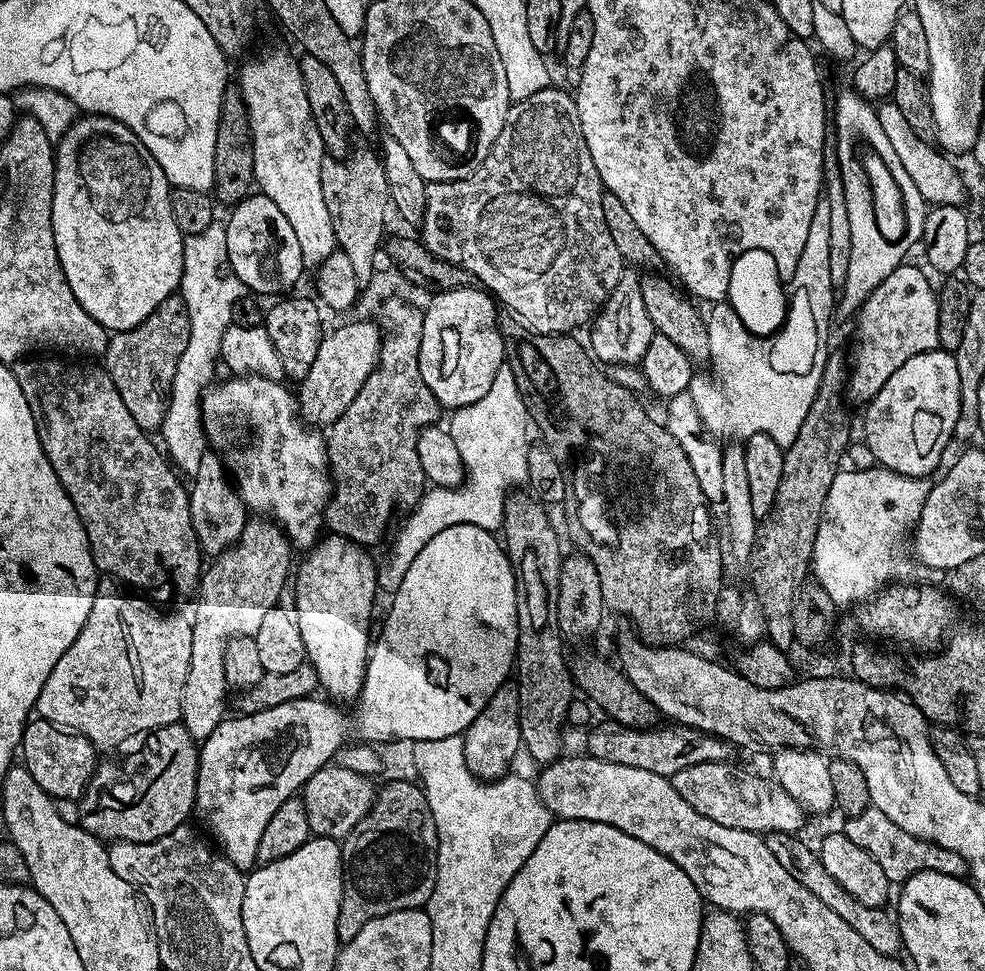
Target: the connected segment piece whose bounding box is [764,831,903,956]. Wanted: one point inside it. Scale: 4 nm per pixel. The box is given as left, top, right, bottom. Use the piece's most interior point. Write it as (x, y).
(879, 928)

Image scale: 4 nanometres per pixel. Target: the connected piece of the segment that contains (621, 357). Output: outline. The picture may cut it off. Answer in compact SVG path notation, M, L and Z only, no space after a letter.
M621 271L618 286L614 286L614 290L608 295L608 300L603 308L596 313L591 321L592 344L590 343L590 352L601 365L639 365L644 359L646 350L650 346L650 338L654 335L654 329L650 322L650 314L646 314L646 305L642 303L641 279L639 271Z

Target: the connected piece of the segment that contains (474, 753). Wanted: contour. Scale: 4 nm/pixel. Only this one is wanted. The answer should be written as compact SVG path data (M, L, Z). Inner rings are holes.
M505 682L501 688L494 690L490 702L486 702L486 706L482 706L482 714L478 714L478 718L474 718L474 722L470 722L468 729L462 733L463 740L462 759L466 762L470 774L474 774L480 780L489 781L498 780L509 771L508 763L516 755L521 755L522 752L520 742L520 691L516 688L515 683Z

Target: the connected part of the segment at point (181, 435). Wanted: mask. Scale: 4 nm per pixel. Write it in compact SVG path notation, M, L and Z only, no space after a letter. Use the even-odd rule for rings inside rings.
M213 222L202 234L194 234L193 236L185 236L184 238L184 273L180 279L180 286L178 289L179 295L184 297L184 304L188 308L188 317L190 318L190 342L186 346L186 350L182 350L182 358L178 358L178 370L174 374L174 382L172 383L172 394L168 401L168 413L164 419L164 426L162 437L169 444L169 448L166 448L167 455L170 457L171 463L181 472L187 473L187 477L193 478L197 474L200 467L202 458L206 451L206 437L204 434L204 425L202 423L202 417L200 415L200 401L206 391L206 389L213 383L214 377L212 375L216 372L216 364L218 368L218 361L220 360L220 347L222 346L222 334L227 330L228 325L233 323L234 316L232 311L236 308L236 303L240 300L240 295L245 295L246 289L244 284L236 277L234 270L228 267L228 255L226 254L226 230L224 224L220 222Z

